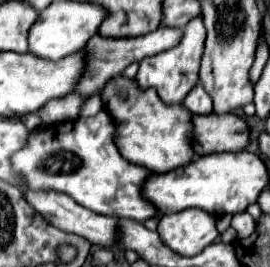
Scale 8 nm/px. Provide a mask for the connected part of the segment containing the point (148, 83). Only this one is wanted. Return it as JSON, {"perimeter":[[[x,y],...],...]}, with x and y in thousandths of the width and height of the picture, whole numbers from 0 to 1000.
{"perimeter":[[[744,60],[707,67],[707,82],[693,82],[670,105],[670,120],[678,120],[678,142],[670,142],[663,172],[648,172],[641,187],[611,187],[604,202],[530,217],[530,232],[515,240],[515,270],[500,285],[507,315],[530,337],[574,330],[581,352],[596,360],[596,375],[619,390],[670,390],[678,367],[700,352],[700,337],[722,322],[722,307],[737,292],[737,240],[744,240],[752,180],[759,180],[759,97],[752,97]]]}

